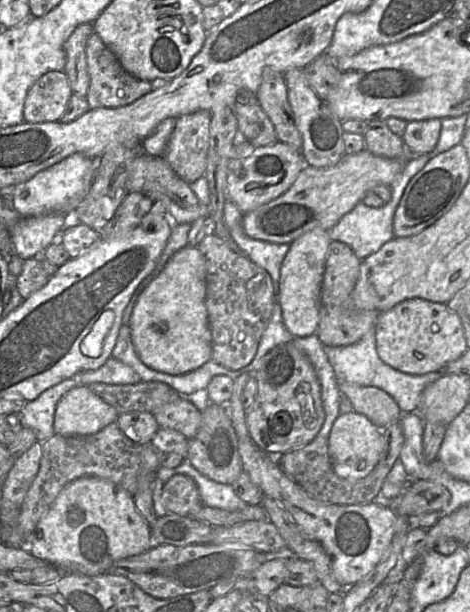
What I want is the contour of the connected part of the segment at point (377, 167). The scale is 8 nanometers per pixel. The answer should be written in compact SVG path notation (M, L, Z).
M364 149L355 154L345 154L342 159L332 167L316 168L305 165L291 187L276 199L266 203L255 210L243 214L242 227L244 232L253 239L291 244L301 235L315 228L330 230L337 222L358 203L362 202L369 190L377 185L390 185L402 172L410 154L399 159L389 159L374 155Z

